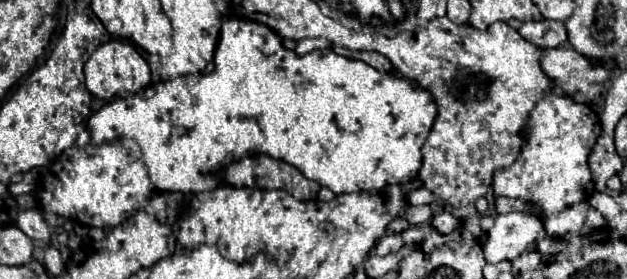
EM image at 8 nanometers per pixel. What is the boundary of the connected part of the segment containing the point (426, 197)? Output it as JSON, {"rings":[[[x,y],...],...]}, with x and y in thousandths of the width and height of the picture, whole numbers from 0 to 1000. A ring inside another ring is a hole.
{"rings":[[[659,674],[659,688],[652,688],[652,731],[687,731],[691,724],[691,695],[681,674]]]}

